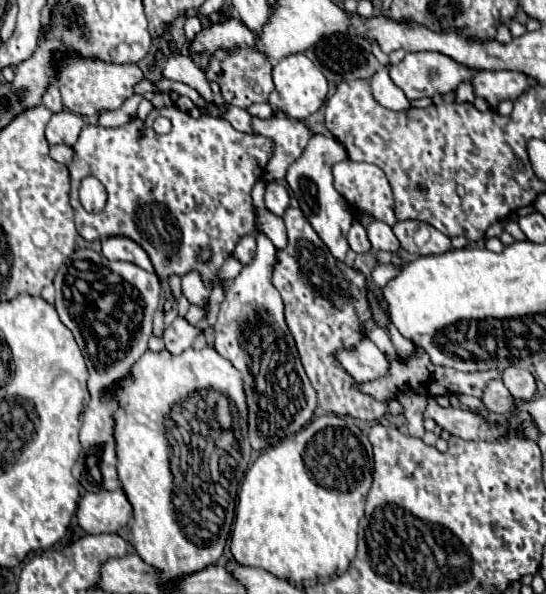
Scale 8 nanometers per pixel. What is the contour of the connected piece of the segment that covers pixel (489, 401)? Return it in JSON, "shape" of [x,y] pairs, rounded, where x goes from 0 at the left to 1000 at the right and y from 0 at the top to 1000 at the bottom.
{"shape":[[[897,640],[890,646],[879,673],[897,694],[908,694],[908,697],[927,697],[938,687],[934,660],[930,660],[930,653],[923,653],[919,640]]]}

